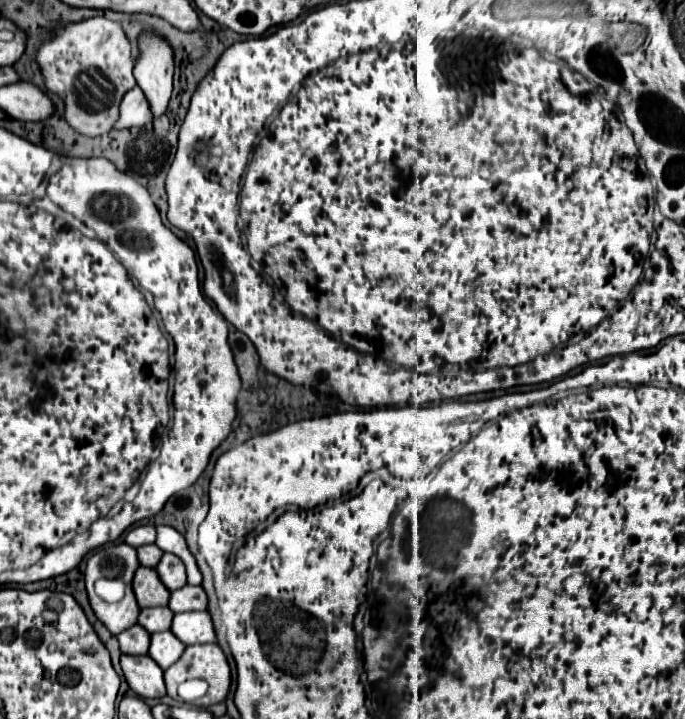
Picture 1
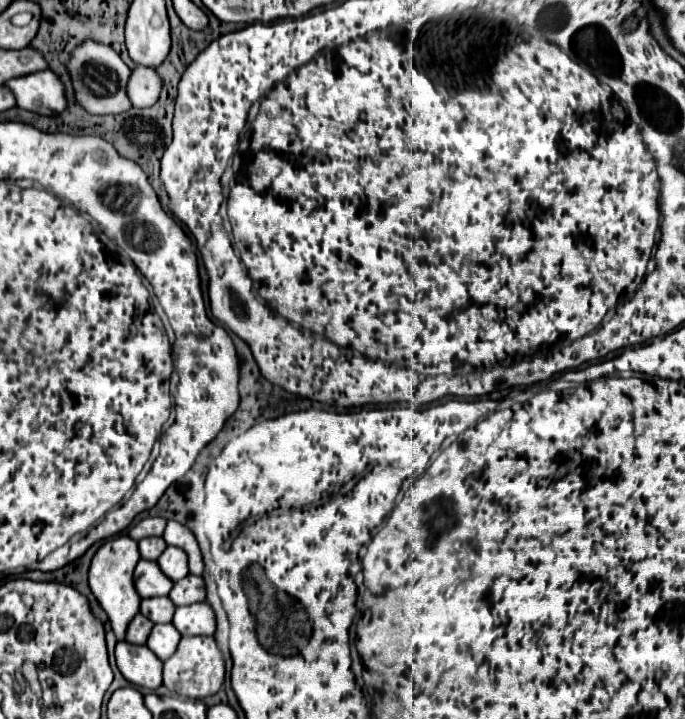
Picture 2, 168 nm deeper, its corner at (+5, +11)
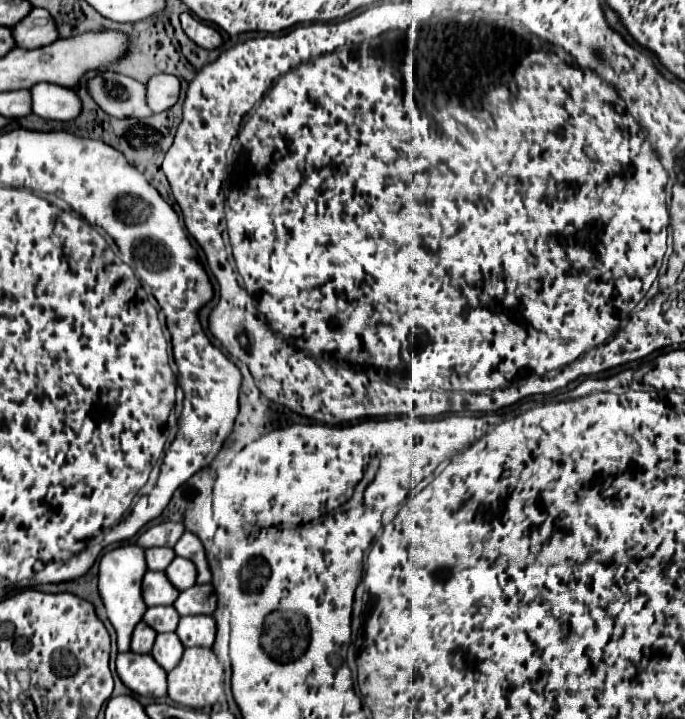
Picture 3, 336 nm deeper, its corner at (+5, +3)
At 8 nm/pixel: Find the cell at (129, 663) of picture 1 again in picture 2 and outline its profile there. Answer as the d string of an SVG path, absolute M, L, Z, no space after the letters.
M130 642L116 644L116 664L122 676L134 686L158 688L162 684L162 662L148 646L134 646Z

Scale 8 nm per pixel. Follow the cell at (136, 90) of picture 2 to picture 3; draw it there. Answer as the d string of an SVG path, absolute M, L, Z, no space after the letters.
M172 74L152 76L148 82L148 106L152 112L170 110L180 96L180 80Z

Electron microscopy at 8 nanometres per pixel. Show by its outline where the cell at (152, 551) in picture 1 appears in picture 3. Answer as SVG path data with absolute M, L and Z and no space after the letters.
M148 548L146 550L146 562L148 570L166 570L170 562L176 558L176 552L172 548Z

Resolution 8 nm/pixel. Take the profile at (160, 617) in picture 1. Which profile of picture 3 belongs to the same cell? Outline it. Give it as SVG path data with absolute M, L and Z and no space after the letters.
M154 606L148 608L148 612L144 614L144 622L156 632L174 632L180 622L180 616L172 606Z

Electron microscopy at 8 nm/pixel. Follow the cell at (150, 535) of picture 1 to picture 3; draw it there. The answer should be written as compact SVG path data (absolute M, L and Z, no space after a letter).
M162 522L162 524L156 524L156 526L148 528L146 532L142 532L138 538L138 546L142 546L142 548L170 546L172 548L184 532L186 532L186 528L182 522Z

